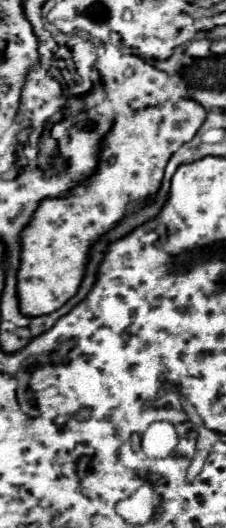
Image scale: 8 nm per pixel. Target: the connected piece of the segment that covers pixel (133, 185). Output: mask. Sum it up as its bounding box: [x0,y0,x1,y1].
[16,99,206,317]

